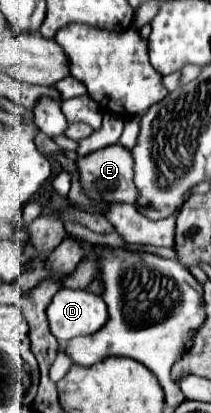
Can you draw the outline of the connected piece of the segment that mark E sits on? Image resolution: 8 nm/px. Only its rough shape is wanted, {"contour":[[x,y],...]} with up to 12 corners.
{"contour":[[116,144],[76,162],[90,200],[134,202],[132,156]]}

